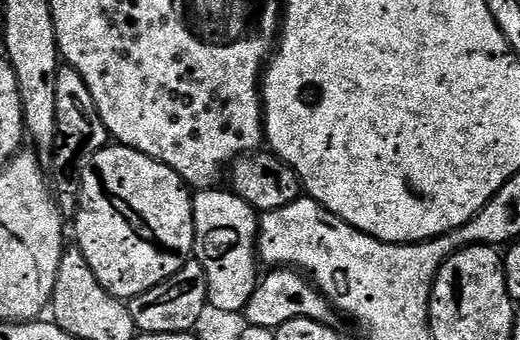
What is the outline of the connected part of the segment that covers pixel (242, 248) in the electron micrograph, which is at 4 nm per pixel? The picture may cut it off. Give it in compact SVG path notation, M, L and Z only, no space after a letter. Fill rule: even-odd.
M220 189L195 191L192 199L196 229L194 258L206 272L210 305L222 312L241 313L256 291L260 223L257 211L246 200Z

